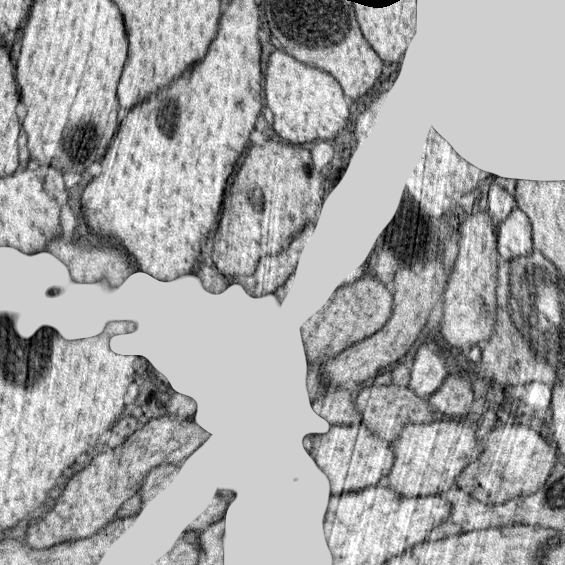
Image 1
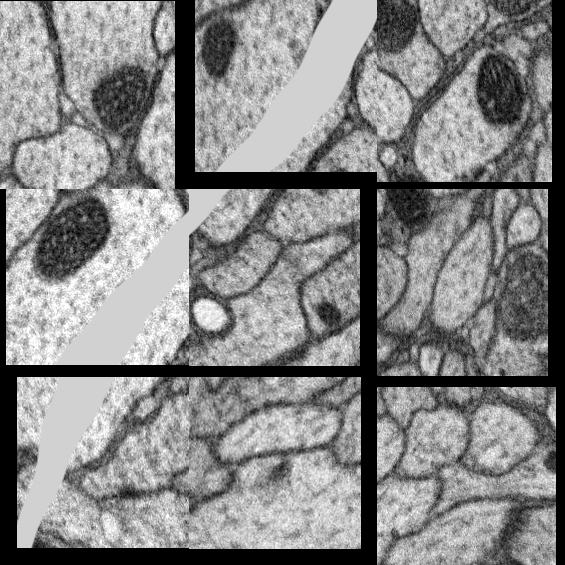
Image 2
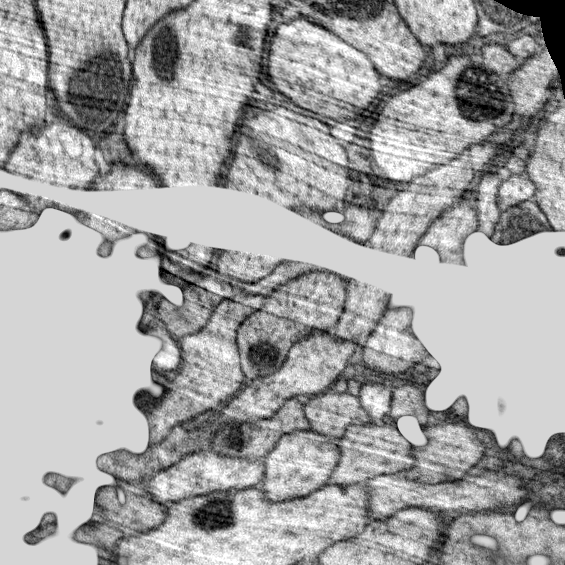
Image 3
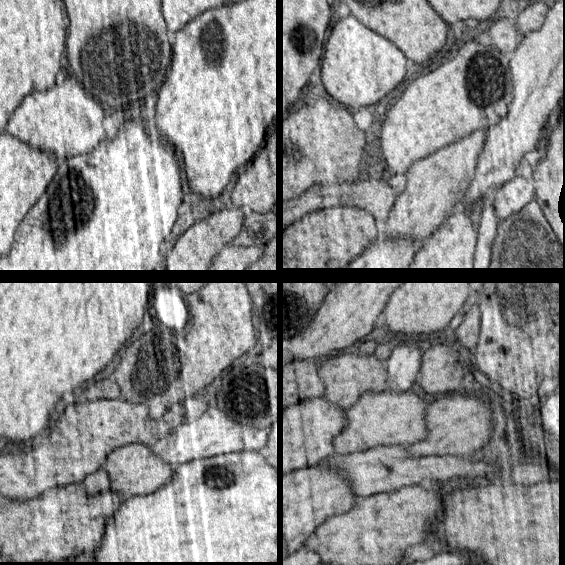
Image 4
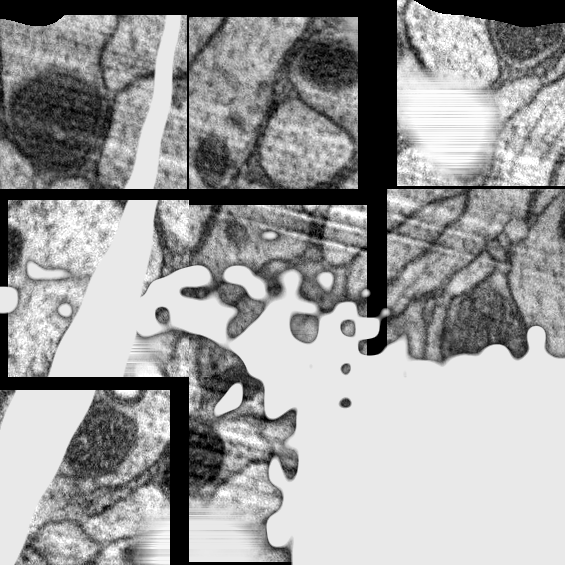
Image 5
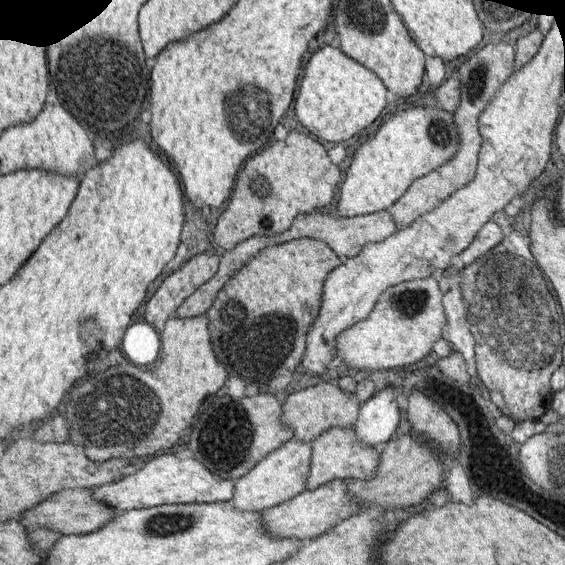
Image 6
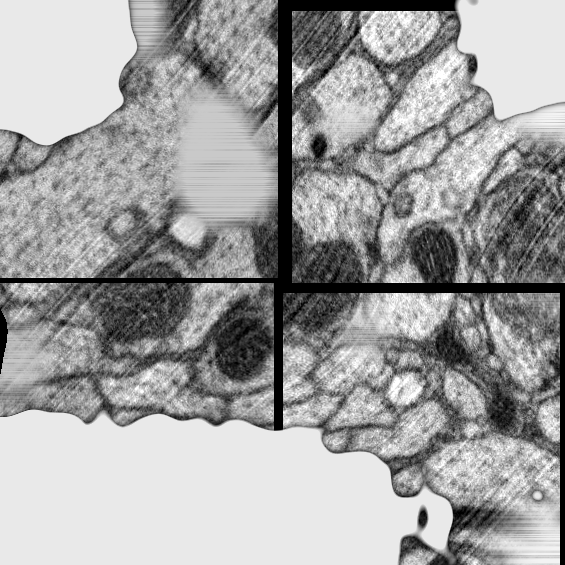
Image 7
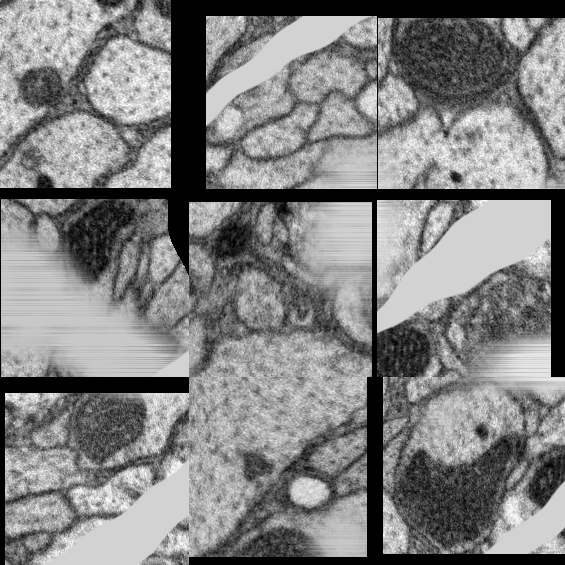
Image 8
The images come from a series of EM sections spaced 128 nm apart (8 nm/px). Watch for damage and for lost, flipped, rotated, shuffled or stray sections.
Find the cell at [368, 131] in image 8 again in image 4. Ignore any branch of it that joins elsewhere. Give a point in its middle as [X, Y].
[393, 418]

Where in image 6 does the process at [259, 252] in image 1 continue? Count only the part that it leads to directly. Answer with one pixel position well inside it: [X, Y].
[290, 179]

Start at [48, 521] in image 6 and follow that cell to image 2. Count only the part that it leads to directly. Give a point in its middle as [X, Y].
[195, 470]

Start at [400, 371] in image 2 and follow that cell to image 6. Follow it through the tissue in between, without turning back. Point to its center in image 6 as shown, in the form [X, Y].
[310, 412]

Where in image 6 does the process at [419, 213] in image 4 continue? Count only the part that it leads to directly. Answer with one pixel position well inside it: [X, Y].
[478, 79]

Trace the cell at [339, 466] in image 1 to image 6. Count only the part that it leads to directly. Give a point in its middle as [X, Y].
[285, 474]

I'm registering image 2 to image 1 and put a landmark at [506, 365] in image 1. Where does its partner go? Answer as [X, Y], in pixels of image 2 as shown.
[491, 334]

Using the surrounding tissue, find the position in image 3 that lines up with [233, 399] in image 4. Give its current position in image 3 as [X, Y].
[208, 441]

